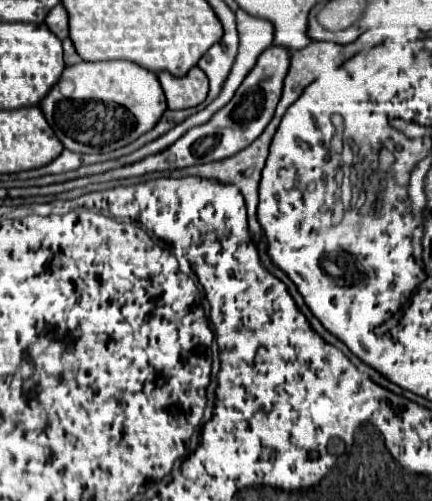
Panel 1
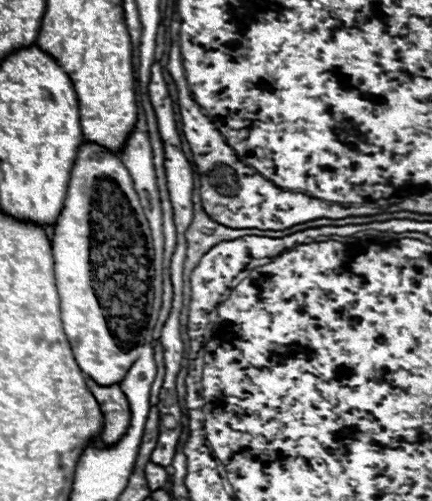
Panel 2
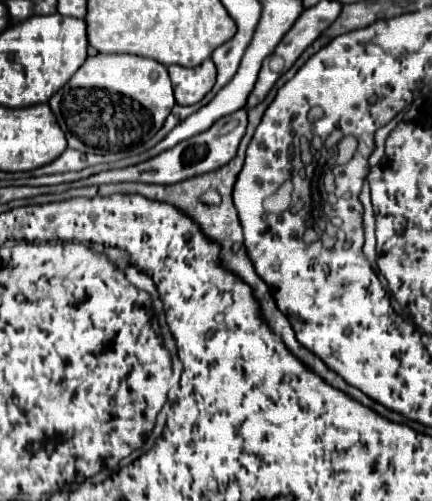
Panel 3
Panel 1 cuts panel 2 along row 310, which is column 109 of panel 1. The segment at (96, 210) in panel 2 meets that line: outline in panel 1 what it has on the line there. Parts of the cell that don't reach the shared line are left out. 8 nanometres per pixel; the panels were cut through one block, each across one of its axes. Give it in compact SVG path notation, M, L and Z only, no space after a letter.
M128 60L80 62L66 66L62 78L74 82L74 94L64 98L58 84L42 98L40 108L64 148L78 154L122 148L156 126L166 110L166 98L154 72Z

